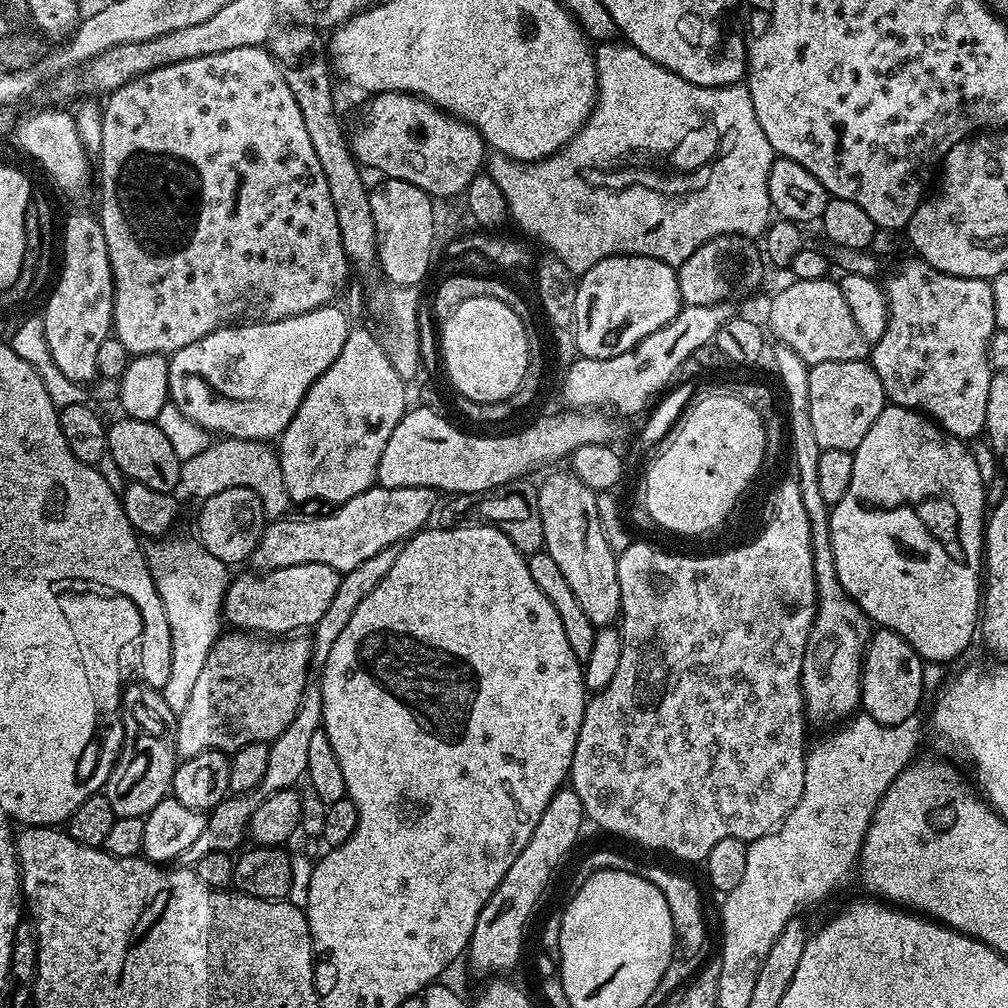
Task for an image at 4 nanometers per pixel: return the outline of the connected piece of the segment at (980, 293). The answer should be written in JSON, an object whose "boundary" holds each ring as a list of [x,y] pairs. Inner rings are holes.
{"boundary":[[[911,259],[901,266],[900,272],[883,281],[882,287],[888,299],[888,321],[880,341],[871,345],[872,369],[882,382],[888,404],[919,412],[962,441],[975,441],[986,426],[986,401],[994,375],[989,344],[998,329],[991,283],[978,278],[951,276],[942,270],[934,270],[934,266],[924,260]]]}

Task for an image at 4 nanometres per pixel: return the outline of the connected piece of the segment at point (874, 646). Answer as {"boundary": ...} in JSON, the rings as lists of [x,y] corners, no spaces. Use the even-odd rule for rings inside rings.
{"boundary":[[[877,627],[868,637],[868,644],[864,647],[864,662],[860,666],[860,708],[863,715],[874,718],[879,724],[901,724],[906,718],[917,715],[921,710],[920,699],[926,696],[924,690],[924,665],[925,661],[902,638],[902,634],[894,634],[894,630]]]}

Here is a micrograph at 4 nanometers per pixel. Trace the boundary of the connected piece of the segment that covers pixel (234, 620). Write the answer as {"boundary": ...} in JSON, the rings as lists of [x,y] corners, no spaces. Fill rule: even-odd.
{"boundary":[[[303,564],[302,566],[286,566],[269,572],[248,570],[245,576],[231,581],[224,595],[223,619],[228,620],[233,629],[249,634],[267,634],[272,638],[284,638],[301,630],[311,629],[326,614],[330,602],[340,585],[341,573],[335,572],[325,564]]]}

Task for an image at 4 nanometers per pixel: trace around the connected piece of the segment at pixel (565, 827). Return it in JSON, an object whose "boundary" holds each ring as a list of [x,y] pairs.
{"boundary":[[[571,786],[560,788],[550,798],[542,818],[538,818],[538,826],[534,826],[534,834],[530,842],[526,842],[526,850],[514,858],[514,866],[506,870],[506,878],[494,890],[490,902],[478,914],[478,926],[474,926],[472,941],[468,943],[467,959],[472,959],[476,968],[492,974],[508,974],[520,960],[520,951],[524,948],[524,927],[552,876],[552,871],[560,864],[560,859],[571,850],[580,836],[580,827],[586,824],[584,807],[574,794]]]}

